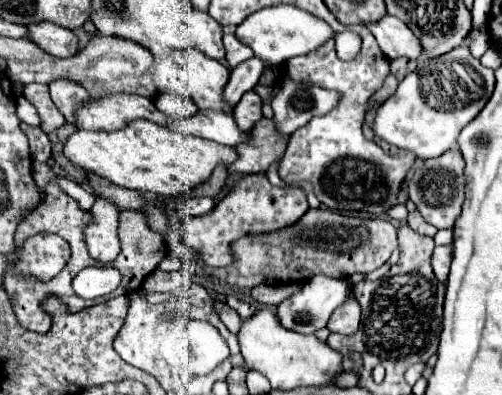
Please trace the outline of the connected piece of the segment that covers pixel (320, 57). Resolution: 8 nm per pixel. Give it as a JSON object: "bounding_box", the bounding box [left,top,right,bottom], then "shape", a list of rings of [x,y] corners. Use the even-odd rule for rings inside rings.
{"bounding_box":[278,26,416,214],"shape":[[[350,26],[350,30],[362,36],[362,50],[352,62],[342,62],[336,56],[334,40],[328,40],[314,52],[294,56],[284,64],[288,78],[296,82],[310,82],[326,90],[336,90],[340,94],[340,102],[330,114],[312,118],[306,126],[292,134],[278,172],[286,184],[294,186],[298,182],[308,182],[316,198],[332,210],[384,214],[392,204],[396,204],[400,182],[406,178],[416,156],[400,150],[398,156],[390,158],[378,144],[364,138],[362,124],[366,104],[390,74],[390,60],[384,58],[376,38],[366,26]]]}

